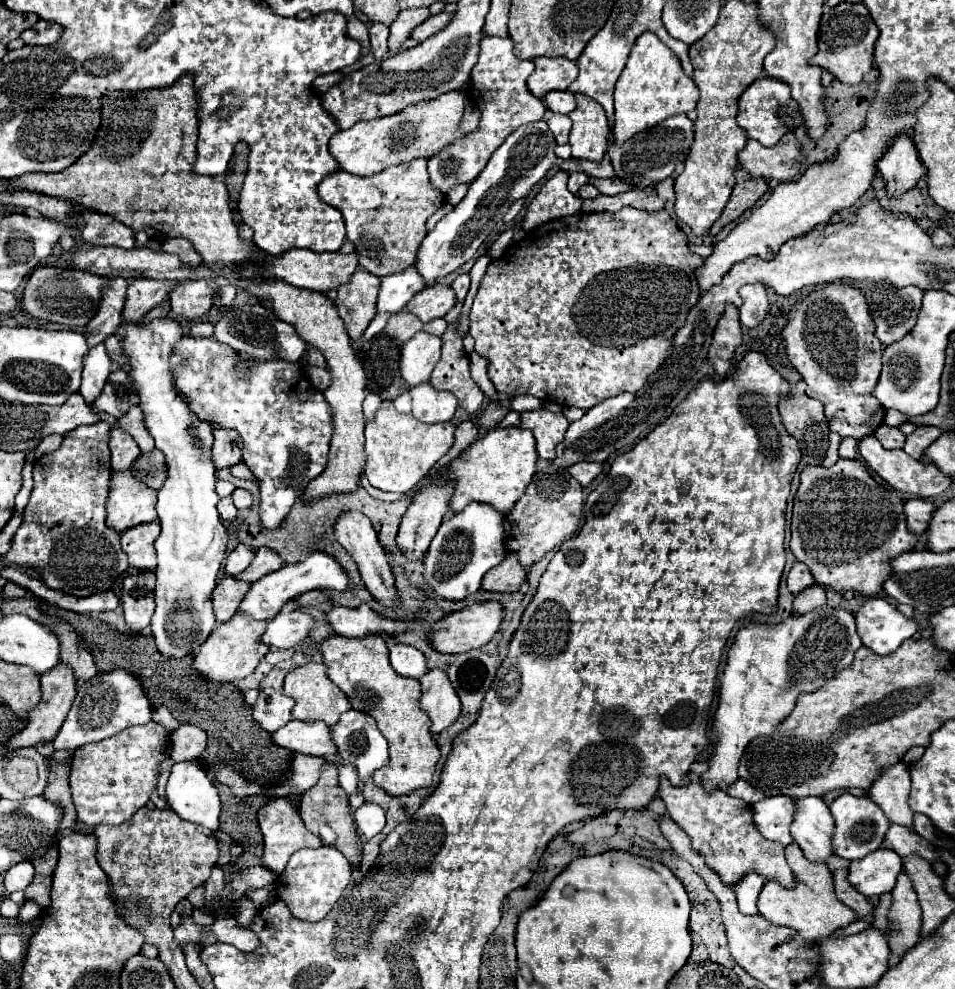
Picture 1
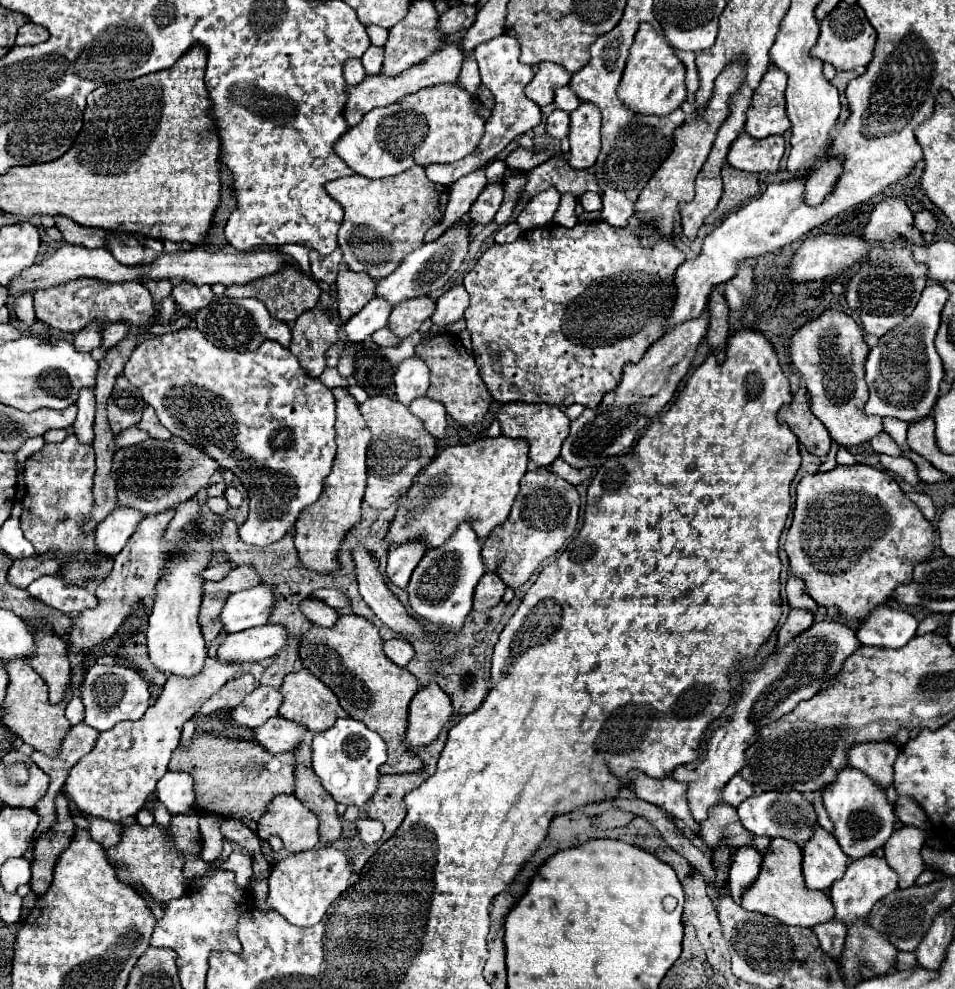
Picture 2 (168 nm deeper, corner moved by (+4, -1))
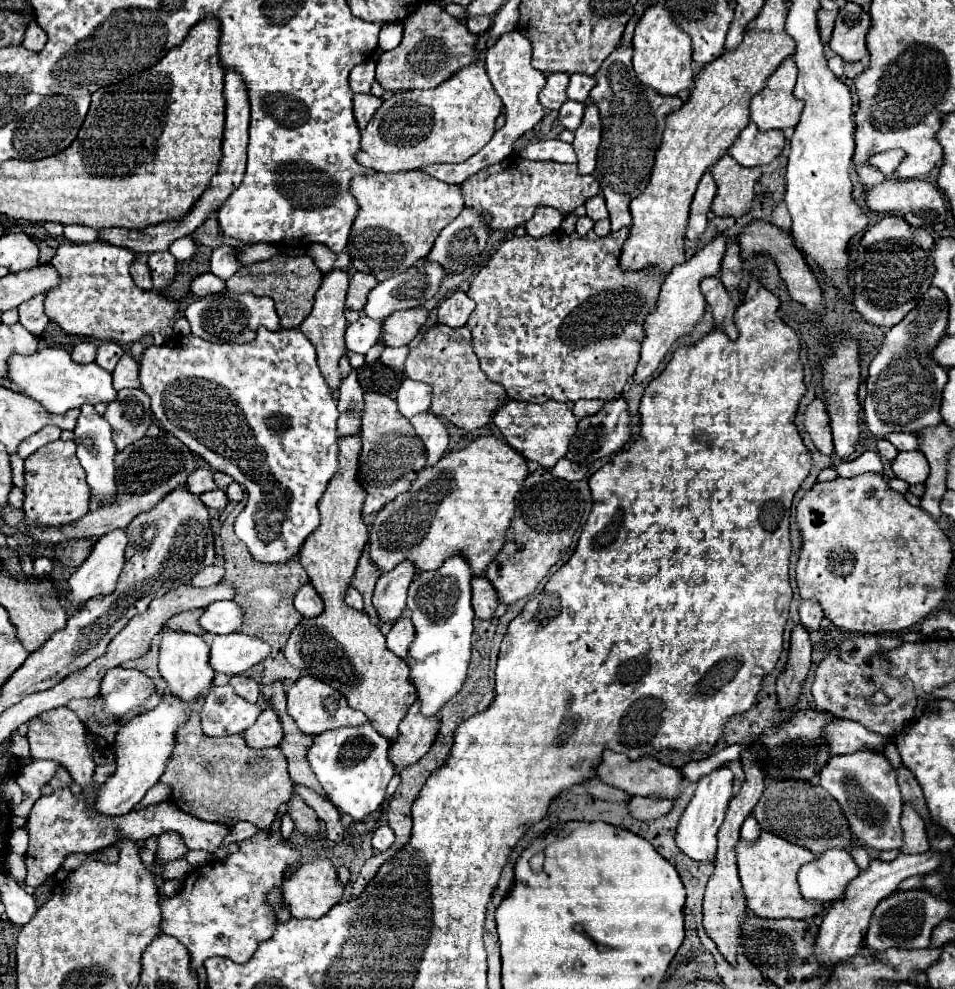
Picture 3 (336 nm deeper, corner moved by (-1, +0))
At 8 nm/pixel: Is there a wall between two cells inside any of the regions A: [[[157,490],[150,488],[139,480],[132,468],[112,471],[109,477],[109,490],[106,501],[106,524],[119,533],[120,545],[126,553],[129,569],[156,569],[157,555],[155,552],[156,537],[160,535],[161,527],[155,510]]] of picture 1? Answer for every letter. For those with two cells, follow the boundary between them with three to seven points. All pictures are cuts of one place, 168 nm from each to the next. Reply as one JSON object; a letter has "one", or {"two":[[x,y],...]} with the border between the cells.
{"A":{"two":[[157,521],[137,523],[118,532]]}}

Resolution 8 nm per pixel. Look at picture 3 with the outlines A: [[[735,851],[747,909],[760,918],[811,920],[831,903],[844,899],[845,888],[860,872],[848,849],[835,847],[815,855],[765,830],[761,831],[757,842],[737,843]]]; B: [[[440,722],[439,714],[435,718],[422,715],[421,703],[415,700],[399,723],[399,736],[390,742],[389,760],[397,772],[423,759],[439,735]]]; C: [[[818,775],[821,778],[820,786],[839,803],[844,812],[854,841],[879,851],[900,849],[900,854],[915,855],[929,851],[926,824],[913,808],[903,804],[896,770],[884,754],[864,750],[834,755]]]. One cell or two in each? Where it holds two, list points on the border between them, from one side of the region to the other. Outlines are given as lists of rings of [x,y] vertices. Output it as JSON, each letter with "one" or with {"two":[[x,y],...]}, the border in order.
{"A":{"two":[[816,857],[798,870],[797,883],[800,893],[806,899],[817,902],[824,908]]},"B":"one","C":{"two":[[903,804],[899,818],[902,842],[900,848]]}}

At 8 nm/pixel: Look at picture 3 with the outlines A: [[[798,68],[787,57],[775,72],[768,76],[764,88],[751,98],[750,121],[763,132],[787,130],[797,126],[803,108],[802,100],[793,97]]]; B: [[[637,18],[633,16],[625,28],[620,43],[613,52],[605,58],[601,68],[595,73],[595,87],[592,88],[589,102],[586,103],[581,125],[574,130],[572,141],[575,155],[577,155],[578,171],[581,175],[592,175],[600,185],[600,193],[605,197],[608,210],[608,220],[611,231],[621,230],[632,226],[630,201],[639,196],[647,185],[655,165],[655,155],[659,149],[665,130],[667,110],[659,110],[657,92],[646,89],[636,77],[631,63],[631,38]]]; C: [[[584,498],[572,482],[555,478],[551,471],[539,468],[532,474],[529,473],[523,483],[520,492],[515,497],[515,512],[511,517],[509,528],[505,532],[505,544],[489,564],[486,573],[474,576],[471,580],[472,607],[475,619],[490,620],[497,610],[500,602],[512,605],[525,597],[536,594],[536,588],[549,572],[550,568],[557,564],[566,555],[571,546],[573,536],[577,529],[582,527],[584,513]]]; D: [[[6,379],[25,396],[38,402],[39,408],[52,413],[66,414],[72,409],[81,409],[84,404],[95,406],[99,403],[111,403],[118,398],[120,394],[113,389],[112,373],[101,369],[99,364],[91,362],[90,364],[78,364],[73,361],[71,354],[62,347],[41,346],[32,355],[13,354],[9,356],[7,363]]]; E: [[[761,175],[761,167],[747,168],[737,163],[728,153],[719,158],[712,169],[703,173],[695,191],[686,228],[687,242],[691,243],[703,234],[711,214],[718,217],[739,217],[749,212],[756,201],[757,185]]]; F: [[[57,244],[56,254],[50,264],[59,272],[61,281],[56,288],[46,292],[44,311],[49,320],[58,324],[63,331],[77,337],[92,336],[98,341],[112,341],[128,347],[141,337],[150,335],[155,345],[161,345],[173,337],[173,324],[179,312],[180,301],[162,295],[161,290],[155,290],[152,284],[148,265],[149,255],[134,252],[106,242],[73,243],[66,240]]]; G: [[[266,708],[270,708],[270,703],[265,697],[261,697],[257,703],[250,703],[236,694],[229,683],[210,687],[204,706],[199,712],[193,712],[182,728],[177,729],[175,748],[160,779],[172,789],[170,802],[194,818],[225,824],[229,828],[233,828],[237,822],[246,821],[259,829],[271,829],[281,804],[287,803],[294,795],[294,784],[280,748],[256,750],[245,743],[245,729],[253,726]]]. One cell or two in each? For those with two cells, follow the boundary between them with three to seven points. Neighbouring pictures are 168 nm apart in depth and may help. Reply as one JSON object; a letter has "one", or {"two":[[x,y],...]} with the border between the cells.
{"A":"one","B":{"two":[[589,101],[591,100],[597,106],[601,121],[601,139],[592,174]]},"C":{"two":[[482,574],[492,585],[500,601]]},"D":"one","E":{"two":[[712,169],[712,175],[717,188],[710,204],[709,211],[711,213]]},"F":{"two":[[136,255],[129,265],[129,273],[133,281],[142,290],[154,290]]},"G":{"two":[[199,712],[201,727],[209,736],[242,733]]}}

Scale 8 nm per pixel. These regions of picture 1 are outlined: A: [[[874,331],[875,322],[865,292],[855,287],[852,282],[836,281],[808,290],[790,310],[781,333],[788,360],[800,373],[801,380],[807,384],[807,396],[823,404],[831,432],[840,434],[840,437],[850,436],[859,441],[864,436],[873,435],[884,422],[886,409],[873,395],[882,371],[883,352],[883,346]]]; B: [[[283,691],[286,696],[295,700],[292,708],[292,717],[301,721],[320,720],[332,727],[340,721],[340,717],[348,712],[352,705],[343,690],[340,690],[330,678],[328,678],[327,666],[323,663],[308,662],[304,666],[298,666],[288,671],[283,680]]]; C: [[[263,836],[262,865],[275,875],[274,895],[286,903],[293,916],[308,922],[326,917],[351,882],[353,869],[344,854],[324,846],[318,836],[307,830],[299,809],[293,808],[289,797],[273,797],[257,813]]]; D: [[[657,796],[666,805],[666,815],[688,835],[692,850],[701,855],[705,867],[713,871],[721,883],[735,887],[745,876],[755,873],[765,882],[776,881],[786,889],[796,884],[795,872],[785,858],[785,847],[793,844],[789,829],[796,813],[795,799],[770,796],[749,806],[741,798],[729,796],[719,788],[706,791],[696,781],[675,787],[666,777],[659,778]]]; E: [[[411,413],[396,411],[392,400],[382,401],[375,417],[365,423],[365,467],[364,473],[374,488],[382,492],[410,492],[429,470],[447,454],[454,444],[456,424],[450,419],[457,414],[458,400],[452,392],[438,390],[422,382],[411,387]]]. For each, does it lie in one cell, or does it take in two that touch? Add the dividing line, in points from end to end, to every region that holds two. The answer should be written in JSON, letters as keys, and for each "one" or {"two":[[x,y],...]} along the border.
{"A":"one","B":"one","C":{"two":[[322,845],[314,848],[304,847],[296,851],[287,860],[283,873],[277,877]]},"D":{"two":[[751,806],[755,828],[765,838],[779,842],[784,847]]},"E":{"two":[[410,413],[427,423],[449,421]]}}

